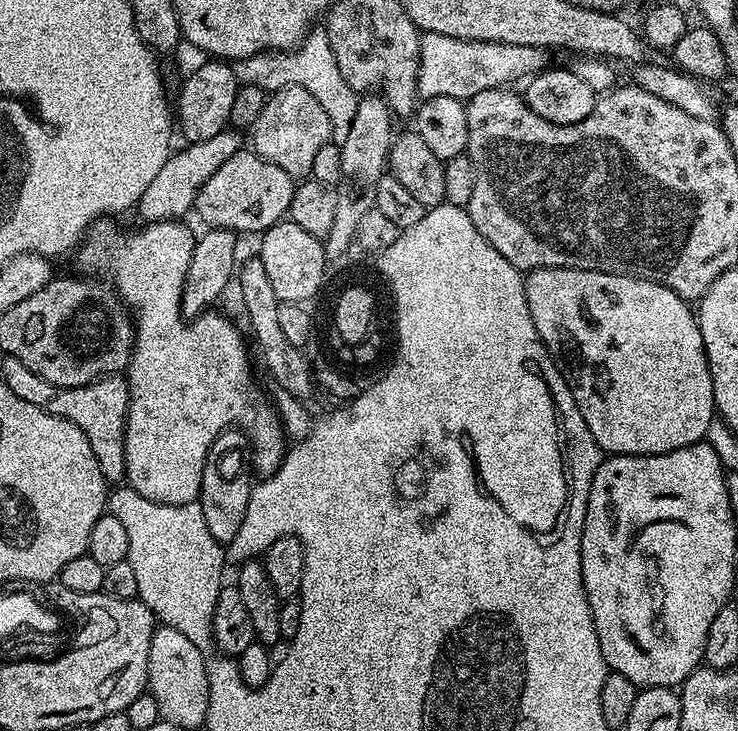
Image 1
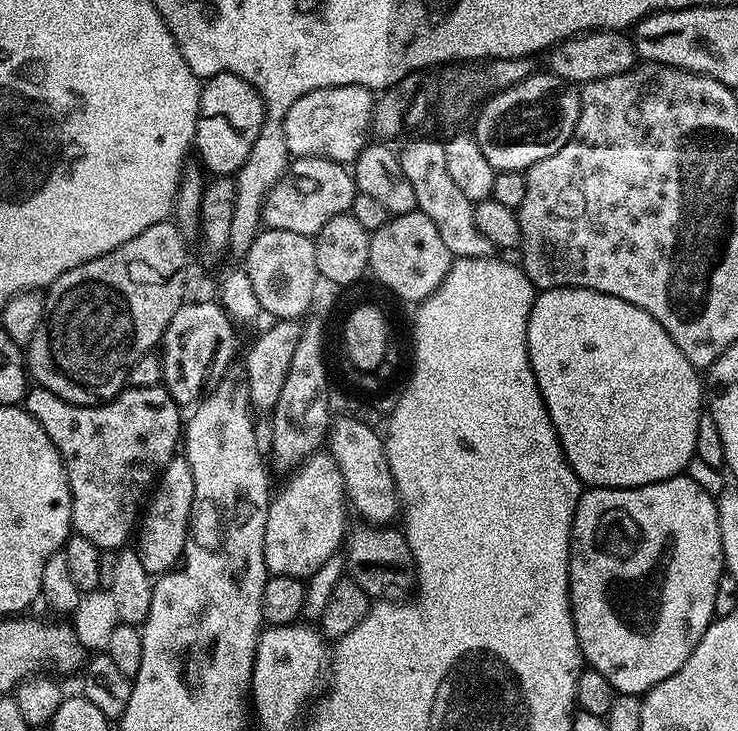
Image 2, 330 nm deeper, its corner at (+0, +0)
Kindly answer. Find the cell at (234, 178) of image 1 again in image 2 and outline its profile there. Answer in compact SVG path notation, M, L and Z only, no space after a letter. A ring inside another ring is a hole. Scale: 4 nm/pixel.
M301 156L289 163L288 171L285 172L284 177L272 187L264 203L263 223L269 228L290 230L293 234L314 238L322 230L322 226L326 226L326 222L330 222L330 218L343 212L351 213L356 193L356 181L353 180L351 171L345 165L326 158Z

